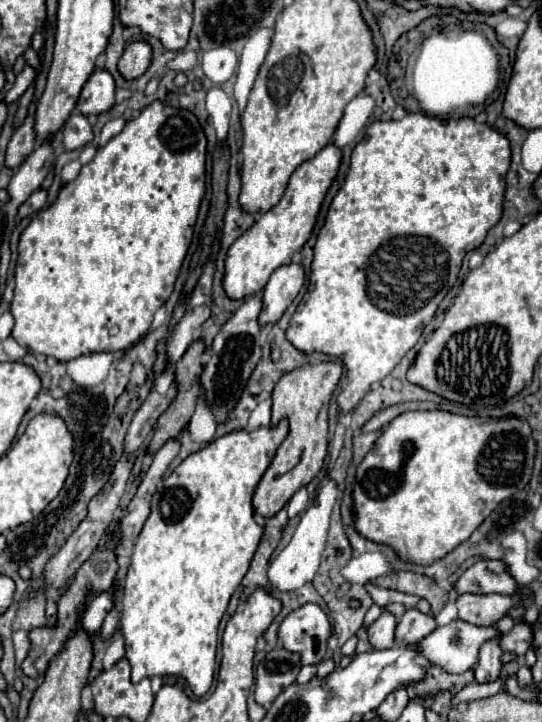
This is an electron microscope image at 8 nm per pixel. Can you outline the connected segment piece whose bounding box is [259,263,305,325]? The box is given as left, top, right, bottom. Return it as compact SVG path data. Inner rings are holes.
M291 263L287 267L279 267L263 289L263 309L259 313L259 323L261 325L277 323L285 313L285 309L293 303L293 299L301 291L303 283L305 271L301 265Z

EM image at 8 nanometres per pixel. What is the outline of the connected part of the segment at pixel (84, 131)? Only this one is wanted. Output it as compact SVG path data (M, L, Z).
M77 113L65 121L65 125L61 129L61 143L63 143L65 151L85 147L91 139L93 139L93 129L85 115Z

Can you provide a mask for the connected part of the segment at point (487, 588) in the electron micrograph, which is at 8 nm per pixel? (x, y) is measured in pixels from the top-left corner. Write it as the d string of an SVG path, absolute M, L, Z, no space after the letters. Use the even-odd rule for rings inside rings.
M479 561L473 567L469 567L457 581L455 581L455 591L459 595L463 593L501 593L501 595L513 595L513 591L519 591L519 585L515 579L507 573L503 567L501 573L493 573L489 569L489 561Z

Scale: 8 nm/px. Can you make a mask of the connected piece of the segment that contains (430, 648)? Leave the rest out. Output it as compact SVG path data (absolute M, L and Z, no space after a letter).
M455 619L451 621L449 625L445 627L437 627L431 635L427 635L421 643L419 643L419 651L421 651L421 657L429 659L431 663L443 667L445 671L449 673L465 673L469 669L473 669L477 665L477 659L479 659L479 647L485 643L485 641L491 641L495 639L499 633L495 631L495 627L477 627L477 625L471 625L467 621L461 621L461 619Z

